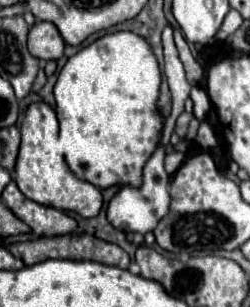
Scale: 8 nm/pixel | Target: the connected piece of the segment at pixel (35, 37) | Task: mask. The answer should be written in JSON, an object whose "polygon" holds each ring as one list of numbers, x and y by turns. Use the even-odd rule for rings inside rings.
{"polygon":[[37,21,29,29,29,53,33,57,43,61,59,59,63,55,63,49,65,49,65,41,53,23]]}

